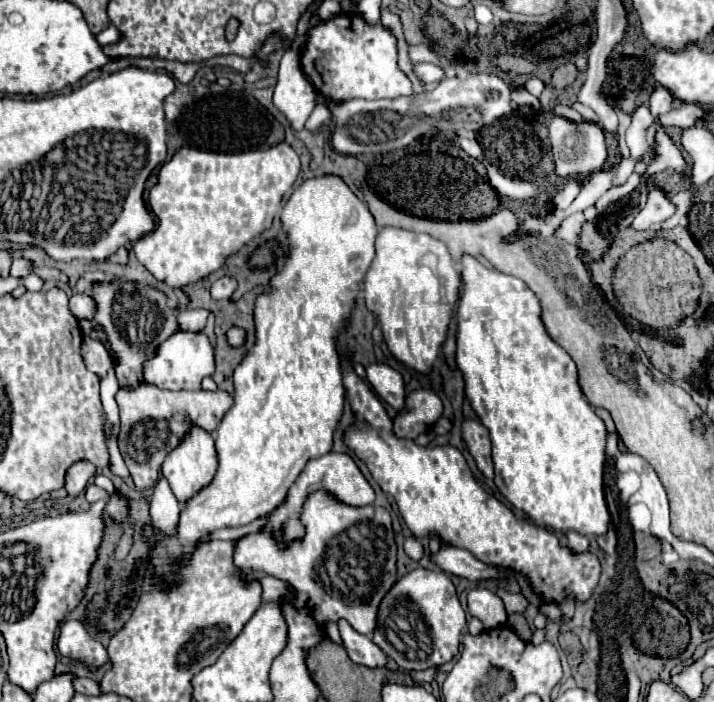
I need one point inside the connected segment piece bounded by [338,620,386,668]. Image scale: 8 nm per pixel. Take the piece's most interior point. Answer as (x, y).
(360, 648)

